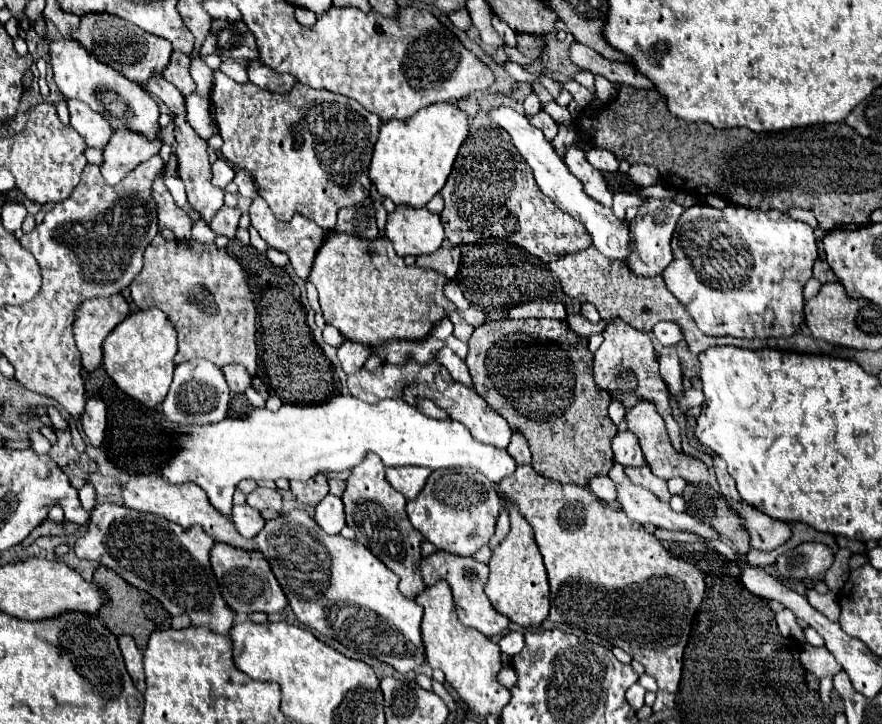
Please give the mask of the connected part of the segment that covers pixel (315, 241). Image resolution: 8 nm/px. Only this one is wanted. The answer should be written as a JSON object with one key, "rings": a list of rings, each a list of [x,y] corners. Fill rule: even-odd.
{"rings":[[[259,196],[251,202],[249,216],[251,216],[253,226],[255,226],[257,232],[261,234],[261,238],[263,238],[271,248],[277,248],[277,250],[285,252],[285,254],[289,256],[291,266],[295,268],[297,276],[303,278],[303,280],[307,280],[307,278],[309,278],[309,272],[311,272],[311,266],[313,266],[313,260],[315,260],[315,254],[317,254],[319,248],[323,246],[323,242],[325,242],[329,230],[317,226],[313,220],[303,218],[301,214],[295,214],[293,220],[289,220],[289,222],[281,222],[281,220],[277,220],[277,218],[271,214],[271,210],[267,208],[267,202],[265,202],[263,198],[259,198]]]}

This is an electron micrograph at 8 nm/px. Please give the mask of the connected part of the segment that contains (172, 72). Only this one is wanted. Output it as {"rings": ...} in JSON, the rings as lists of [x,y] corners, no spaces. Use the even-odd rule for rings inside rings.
{"rings":[[[173,52],[171,54],[171,62],[167,66],[167,70],[163,72],[163,78],[167,78],[173,86],[177,86],[185,96],[195,92],[195,82],[189,74],[189,56],[183,52]]]}

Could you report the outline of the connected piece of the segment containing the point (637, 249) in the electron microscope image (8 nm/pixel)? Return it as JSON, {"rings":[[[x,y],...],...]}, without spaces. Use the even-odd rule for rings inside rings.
{"rings":[[[647,198],[645,204],[639,208],[637,216],[629,224],[631,230],[631,254],[629,254],[629,270],[635,276],[657,276],[661,274],[669,262],[673,260],[671,256],[671,236],[675,230],[675,224],[679,216],[683,214],[683,206],[675,204],[673,200],[657,200],[657,198]]]}

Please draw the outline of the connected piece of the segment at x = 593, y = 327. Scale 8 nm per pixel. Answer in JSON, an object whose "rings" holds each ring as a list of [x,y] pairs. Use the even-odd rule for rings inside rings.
{"rings":[[[575,314],[575,316],[567,316],[567,322],[571,324],[571,328],[575,328],[575,332],[579,332],[581,336],[591,336],[595,332],[603,332],[607,326],[607,320],[599,320],[599,322],[589,322],[587,318]]]}

